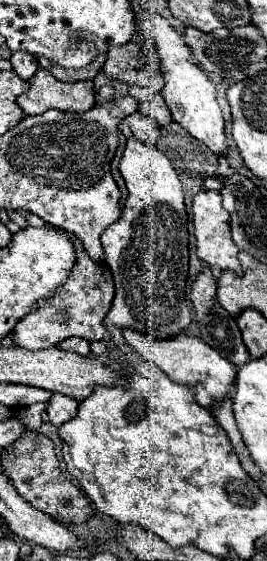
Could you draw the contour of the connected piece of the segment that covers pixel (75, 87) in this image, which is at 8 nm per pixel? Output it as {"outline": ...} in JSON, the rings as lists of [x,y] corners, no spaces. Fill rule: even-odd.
{"outline":[[[38,68],[38,72],[30,78],[30,90],[18,96],[18,106],[22,108],[24,116],[44,114],[50,108],[62,112],[86,112],[94,108],[96,92],[90,80],[82,82],[60,82],[48,70]]]}

